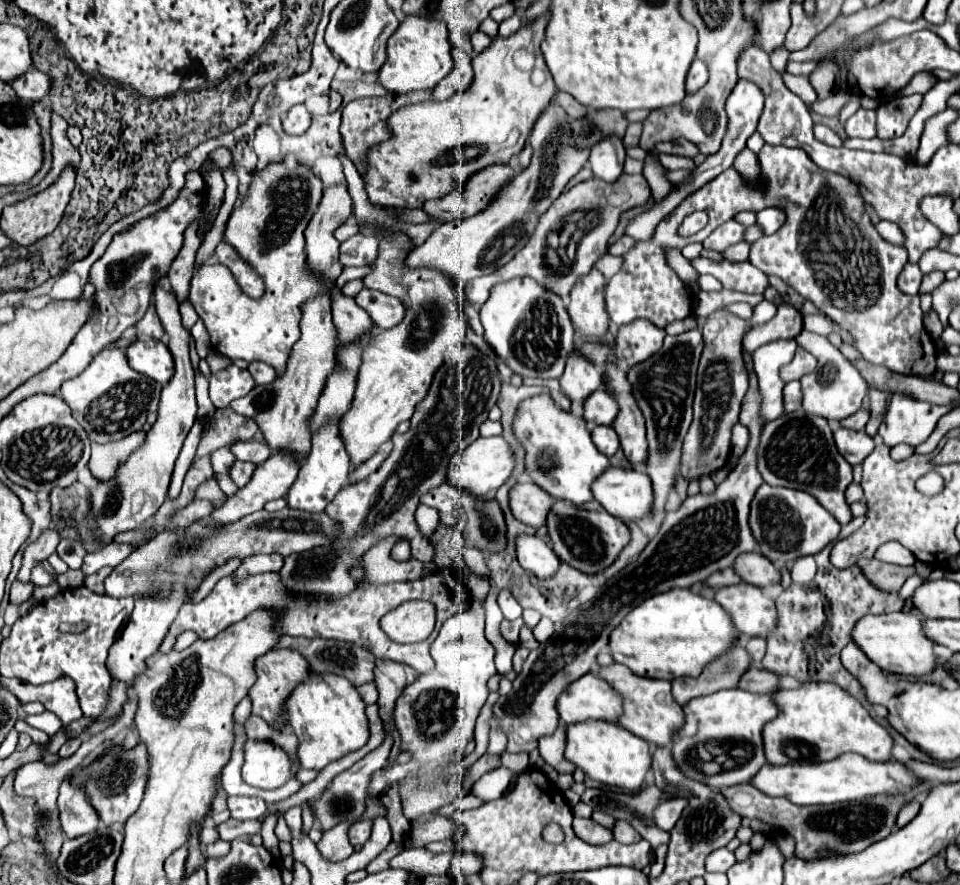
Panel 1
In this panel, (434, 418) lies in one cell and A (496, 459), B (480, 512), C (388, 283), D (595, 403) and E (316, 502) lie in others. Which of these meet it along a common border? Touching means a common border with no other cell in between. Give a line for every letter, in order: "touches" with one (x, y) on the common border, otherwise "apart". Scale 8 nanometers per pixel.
A: touches (454, 453)
B: touches (429, 490)
C: touches (430, 385)
D: apart
E: touches (335, 496)

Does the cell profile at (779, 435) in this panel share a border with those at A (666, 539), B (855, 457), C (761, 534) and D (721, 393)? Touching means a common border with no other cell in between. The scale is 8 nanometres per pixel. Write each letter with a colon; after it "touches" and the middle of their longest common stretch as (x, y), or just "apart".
A: touches (756, 453)
B: touches (838, 449)
C: touches (808, 494)
D: apart

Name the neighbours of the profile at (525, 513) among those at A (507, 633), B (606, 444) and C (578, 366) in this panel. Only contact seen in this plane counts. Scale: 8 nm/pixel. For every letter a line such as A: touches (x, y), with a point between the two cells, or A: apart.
A: apart
B: apart
C: apart

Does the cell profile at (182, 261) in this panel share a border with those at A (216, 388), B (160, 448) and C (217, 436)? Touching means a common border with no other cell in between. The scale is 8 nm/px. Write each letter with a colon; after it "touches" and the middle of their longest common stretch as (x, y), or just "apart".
A: apart
B: touches (176, 298)
C: apart

